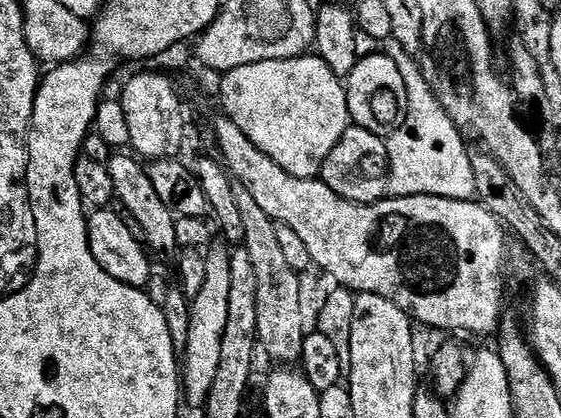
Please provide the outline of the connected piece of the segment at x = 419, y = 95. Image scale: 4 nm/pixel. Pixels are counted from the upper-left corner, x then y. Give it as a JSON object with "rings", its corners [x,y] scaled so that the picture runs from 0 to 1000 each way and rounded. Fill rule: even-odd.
{"rings":[[[701,93],[686,100],[684,124],[690,136],[715,160],[720,194],[731,225],[727,227],[727,275],[724,292],[702,311],[692,330],[688,359],[695,373],[695,471],[740,471],[763,467],[765,471],[790,471],[791,476],[820,476],[822,481],[847,478],[847,421],[841,390],[836,388],[838,356],[832,330],[806,294],[806,285],[781,244],[779,227],[763,191],[761,177],[745,167],[745,156],[736,146],[733,129],[718,112],[713,98]]]}

